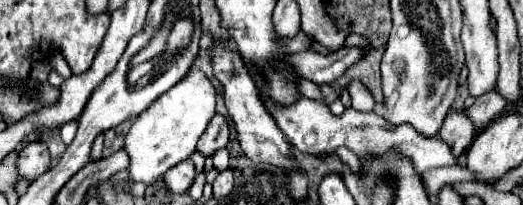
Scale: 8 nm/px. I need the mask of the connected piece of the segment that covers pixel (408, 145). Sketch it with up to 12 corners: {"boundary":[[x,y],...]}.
{"boundary":[[261,92],[289,142],[305,154],[345,146],[359,160],[397,150],[419,174],[457,166],[437,136],[375,112]]}

